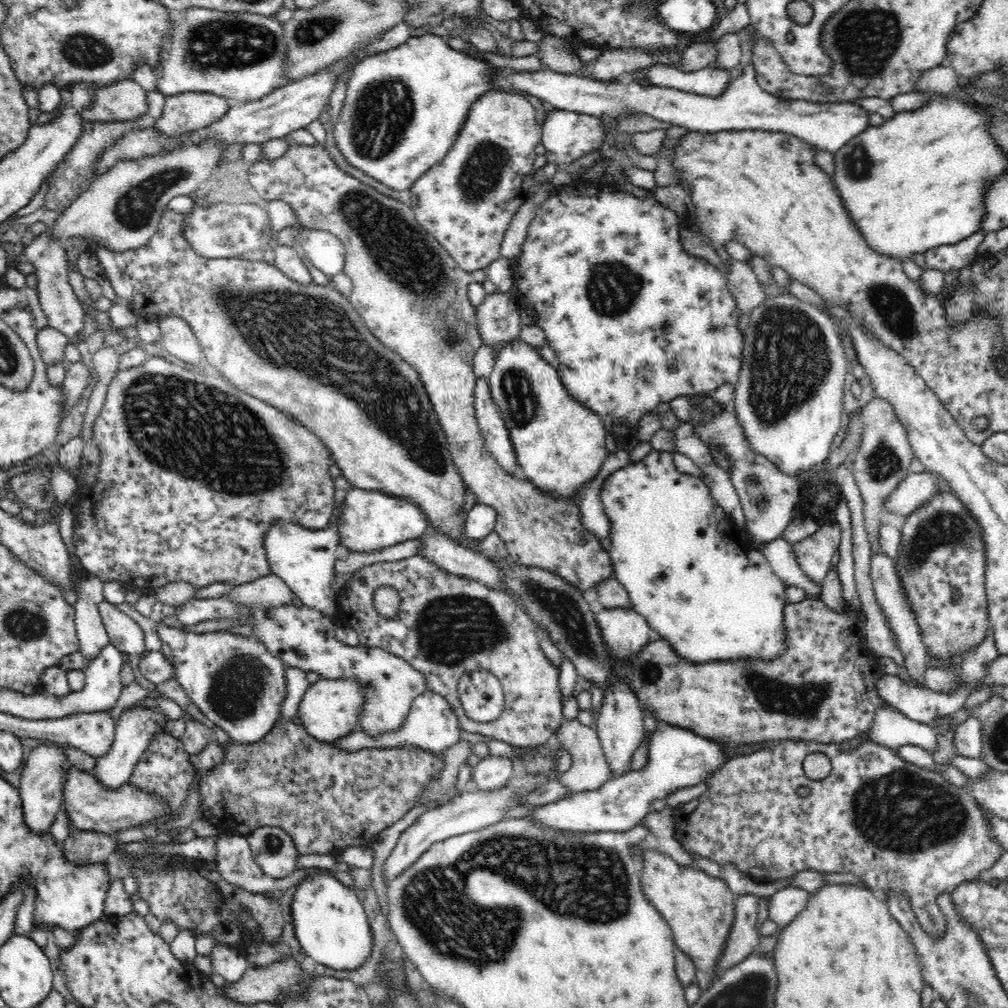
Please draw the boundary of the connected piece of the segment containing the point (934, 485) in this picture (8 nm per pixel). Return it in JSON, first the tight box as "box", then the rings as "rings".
{"box":[882,471,938,516],"rings":[[[924,471],[906,475],[892,492],[884,498],[882,513],[892,512],[901,516],[908,515],[920,508],[938,490],[938,475]]]}

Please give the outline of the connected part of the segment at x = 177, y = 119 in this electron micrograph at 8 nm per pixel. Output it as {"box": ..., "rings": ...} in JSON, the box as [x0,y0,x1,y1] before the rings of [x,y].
{"box":[153,92,230,138],"rings":[[[183,92],[165,98],[162,116],[153,124],[163,138],[176,138],[210,127],[220,122],[230,108],[225,97],[210,92]]]}

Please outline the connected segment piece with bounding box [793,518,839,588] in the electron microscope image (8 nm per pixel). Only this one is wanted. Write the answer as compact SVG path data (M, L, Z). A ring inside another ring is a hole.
M834 518L824 522L812 536L793 545L800 568L819 588L823 584L834 552L839 549L838 533L839 523Z

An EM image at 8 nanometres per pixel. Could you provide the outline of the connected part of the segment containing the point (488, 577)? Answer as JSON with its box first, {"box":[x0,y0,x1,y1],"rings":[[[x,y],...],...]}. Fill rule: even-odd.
{"box":[416,528,503,591],"rings":[[[430,528],[424,530],[416,539],[420,541],[416,548],[416,555],[420,555],[420,558],[434,563],[444,571],[478,580],[490,589],[503,591],[500,569],[484,555],[460,546],[450,537],[436,530],[430,531]]]}

